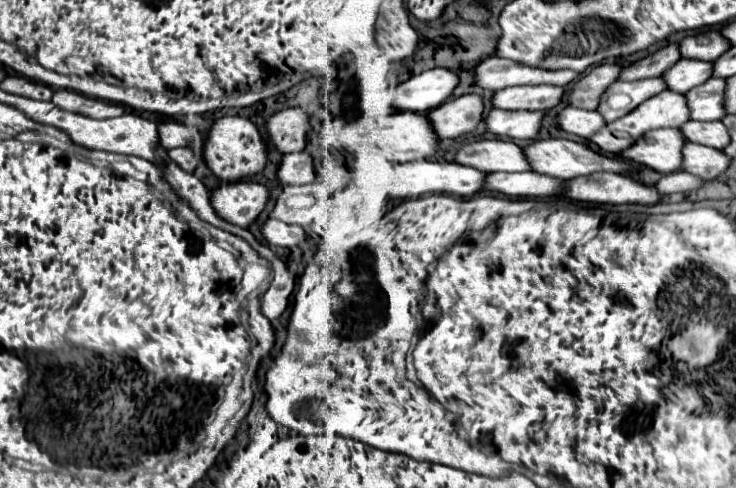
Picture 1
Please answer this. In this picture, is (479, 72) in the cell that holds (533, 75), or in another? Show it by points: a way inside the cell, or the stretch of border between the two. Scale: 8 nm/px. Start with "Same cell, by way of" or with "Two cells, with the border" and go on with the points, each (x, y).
Same cell, by way of (480, 73)

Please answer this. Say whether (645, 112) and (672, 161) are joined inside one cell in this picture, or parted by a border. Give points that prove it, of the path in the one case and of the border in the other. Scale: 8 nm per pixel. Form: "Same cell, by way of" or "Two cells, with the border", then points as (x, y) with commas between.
Two cells, with the border (619, 156), (622, 151), (631, 147), (648, 131), (663, 128), (681, 128)

